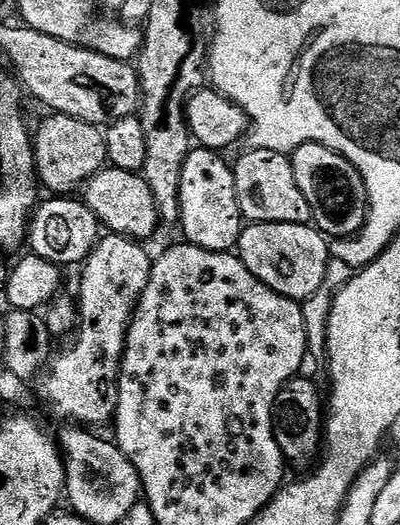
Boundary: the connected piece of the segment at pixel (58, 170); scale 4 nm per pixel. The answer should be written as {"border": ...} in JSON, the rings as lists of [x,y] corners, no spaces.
{"border":[[[52,113],[40,124],[39,130],[34,131],[35,143],[35,172],[38,181],[44,191],[55,196],[71,196],[76,193],[75,189],[86,187],[86,184],[97,171],[108,165],[107,161],[107,136],[100,127],[89,124],[85,120],[77,120],[73,116]]]}

